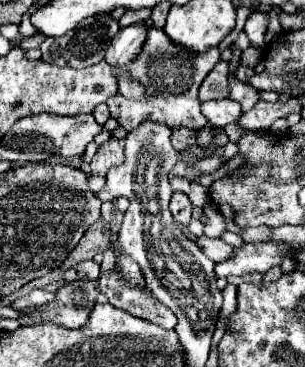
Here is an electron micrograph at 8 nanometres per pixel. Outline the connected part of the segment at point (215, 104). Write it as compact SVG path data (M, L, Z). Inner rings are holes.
M212 99L202 103L202 115L208 119L210 125L214 127L224 127L228 123L234 123L240 119L240 103L232 99Z

